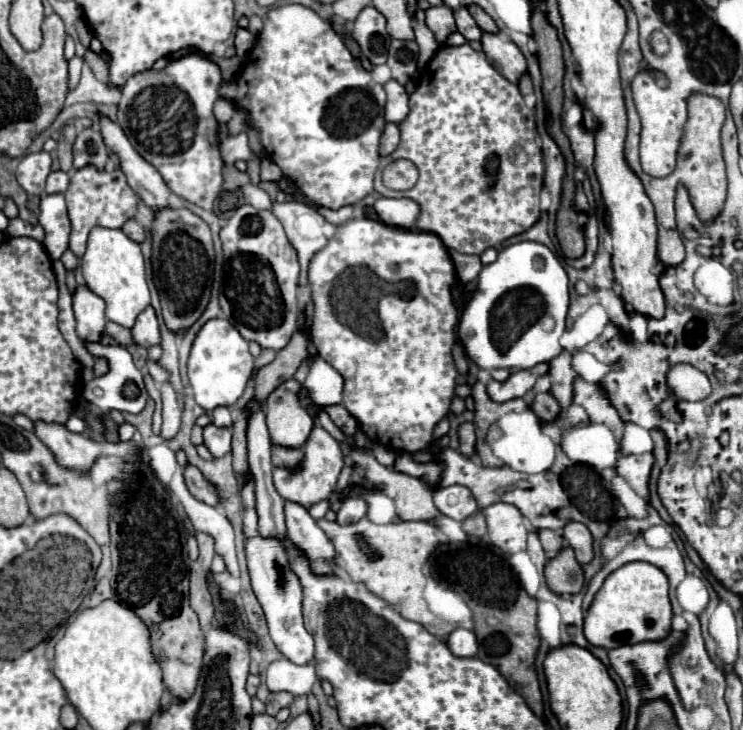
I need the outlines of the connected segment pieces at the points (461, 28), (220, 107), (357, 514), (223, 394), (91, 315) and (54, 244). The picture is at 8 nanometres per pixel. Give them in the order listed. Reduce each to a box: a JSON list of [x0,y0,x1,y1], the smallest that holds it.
[[453,7,481,41],[213,99,235,123],[337,497,367,525],[187,319,253,411],[73,285,105,343],[39,195,71,259]]

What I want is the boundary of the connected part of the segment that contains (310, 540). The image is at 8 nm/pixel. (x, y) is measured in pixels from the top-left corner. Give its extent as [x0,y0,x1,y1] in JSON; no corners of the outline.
[285,501,333,573]

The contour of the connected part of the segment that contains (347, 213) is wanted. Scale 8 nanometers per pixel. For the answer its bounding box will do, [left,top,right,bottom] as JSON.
[317,205,353,225]

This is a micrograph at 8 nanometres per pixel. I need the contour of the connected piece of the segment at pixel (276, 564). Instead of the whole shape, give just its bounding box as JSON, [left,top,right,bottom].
[241,477,313,665]

